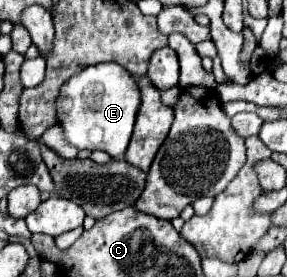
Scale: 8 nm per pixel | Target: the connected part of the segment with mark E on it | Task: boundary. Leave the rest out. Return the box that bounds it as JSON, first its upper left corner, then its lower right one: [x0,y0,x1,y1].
[57,63,137,159]

